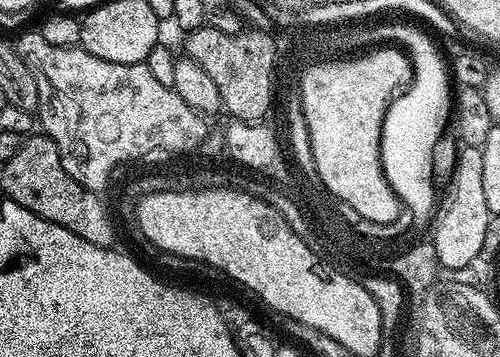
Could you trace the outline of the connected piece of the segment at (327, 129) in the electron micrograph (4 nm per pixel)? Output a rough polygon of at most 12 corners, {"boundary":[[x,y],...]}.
{"boundary":[[395,51],[302,72],[317,173],[391,225],[401,204],[379,143],[407,90]]}

